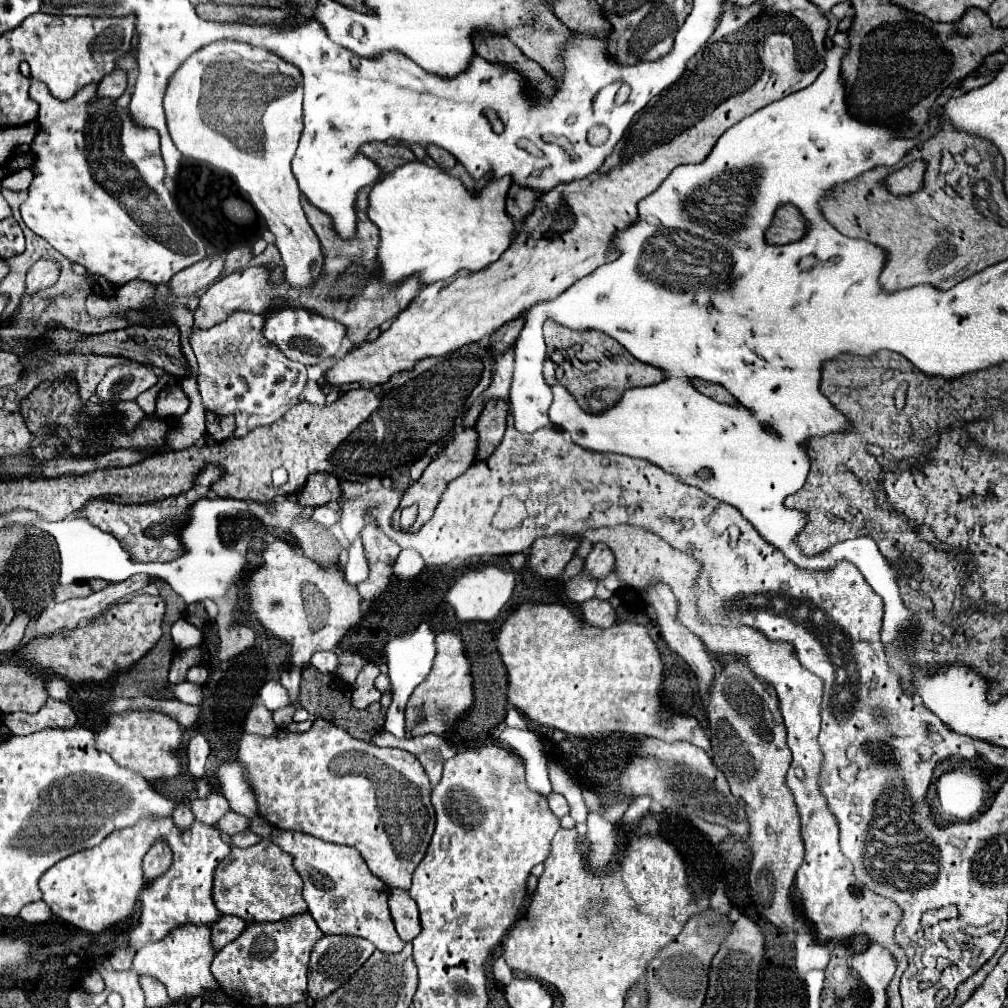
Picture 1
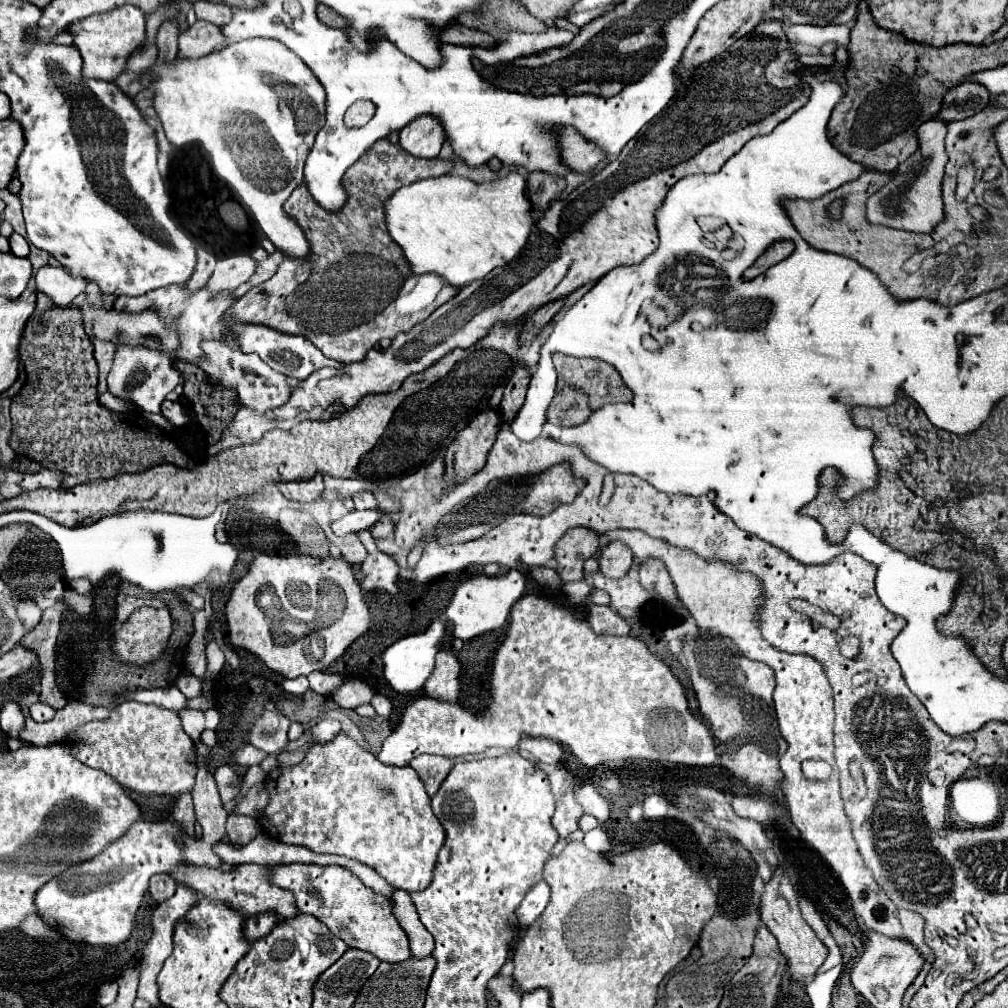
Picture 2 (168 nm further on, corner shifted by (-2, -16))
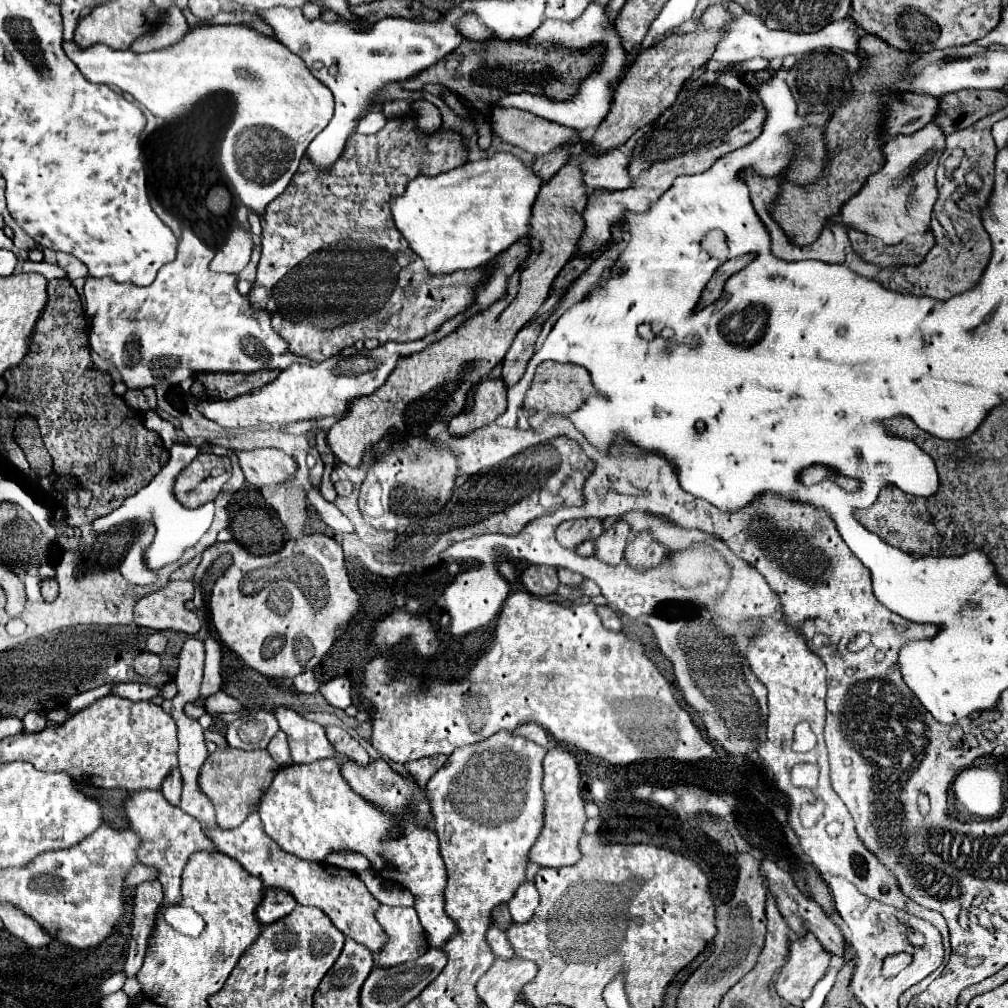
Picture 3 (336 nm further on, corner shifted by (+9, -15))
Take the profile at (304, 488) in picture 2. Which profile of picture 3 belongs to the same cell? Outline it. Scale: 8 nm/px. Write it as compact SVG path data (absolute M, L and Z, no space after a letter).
M278 449L242 451L238 453L238 459L246 481L256 487L286 483L298 471L296 461Z

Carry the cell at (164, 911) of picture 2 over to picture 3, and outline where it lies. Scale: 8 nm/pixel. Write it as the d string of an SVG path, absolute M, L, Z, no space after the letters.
M138 791L132 793L130 799L126 801L126 817L130 821L130 829L134 829L142 845L138 847L138 859L144 865L152 865L160 869L158 881L164 887L164 901L160 909L170 907L170 905L180 905L182 893L180 893L180 875L182 869L188 861L188 857L196 851L206 851L206 853L218 853L216 845L212 839L208 839L196 819L192 819L188 813L184 813L180 807L172 807L166 803L162 791Z

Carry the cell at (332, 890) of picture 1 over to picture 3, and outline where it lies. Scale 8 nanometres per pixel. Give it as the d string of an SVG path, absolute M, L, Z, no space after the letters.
M250 813L244 825L236 829L228 831L214 827L204 833L214 841L220 853L236 859L252 877L260 877L264 889L276 887L290 893L298 905L318 907L330 917L338 931L342 931L356 943L368 947L374 957L376 951L380 951L380 947L384 945L384 939L388 939L388 935L384 935L384 929L380 927L380 923L376 923L374 917L376 907L380 907L380 901L366 889L366 885L358 879L356 873L328 863L308 863L296 855L280 851L280 847L268 835L264 835L264 827L260 823L258 813Z

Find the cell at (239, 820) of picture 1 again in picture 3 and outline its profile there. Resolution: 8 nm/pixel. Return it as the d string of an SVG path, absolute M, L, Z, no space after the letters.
M228 747L228 749L216 749L212 755L208 755L208 761L204 763L200 773L200 789L212 799L216 807L218 825L222 829L236 829L250 815L252 811L250 803L254 803L264 795L278 769L280 765L274 763L274 759L266 749L240 751Z

